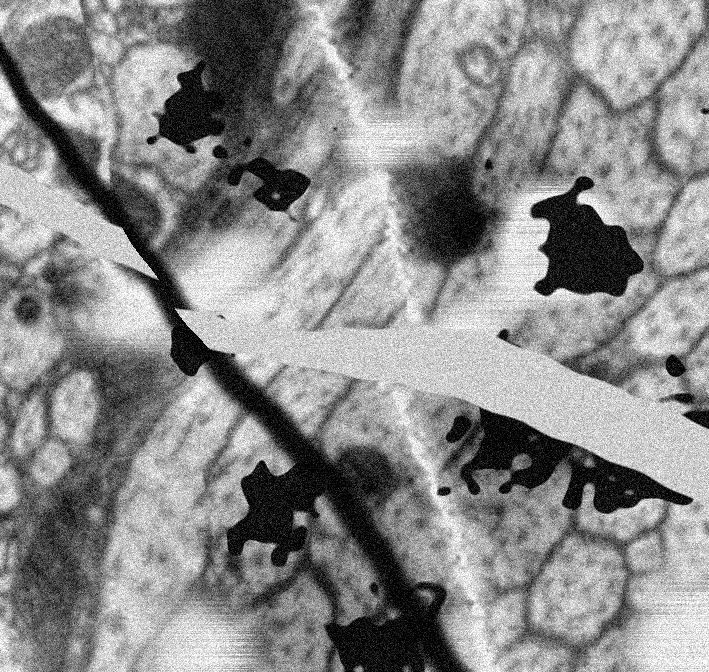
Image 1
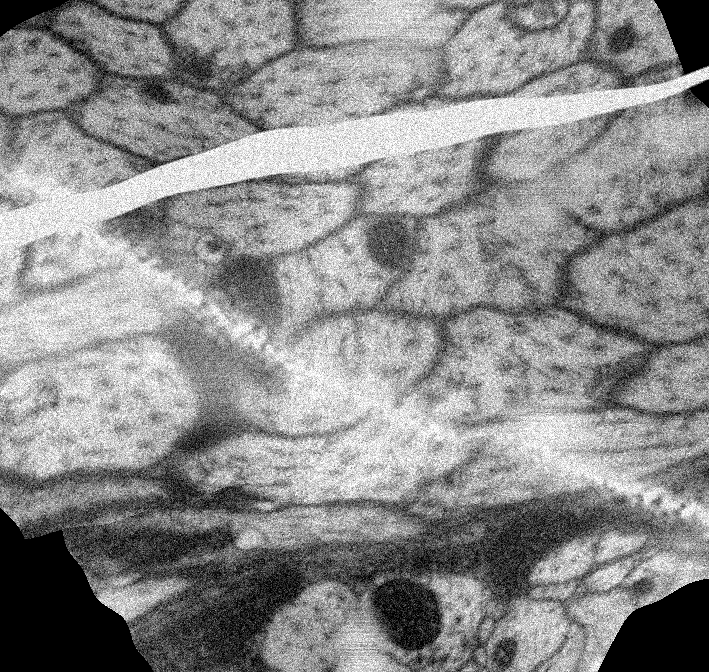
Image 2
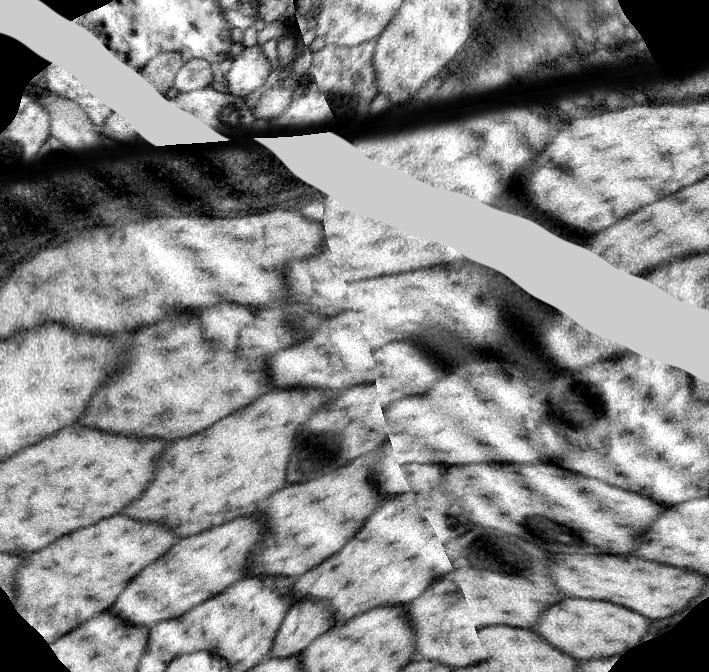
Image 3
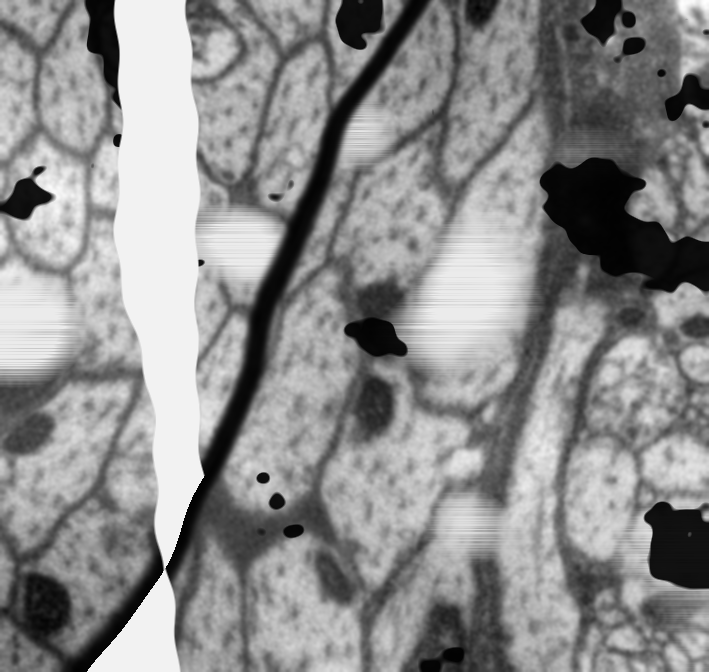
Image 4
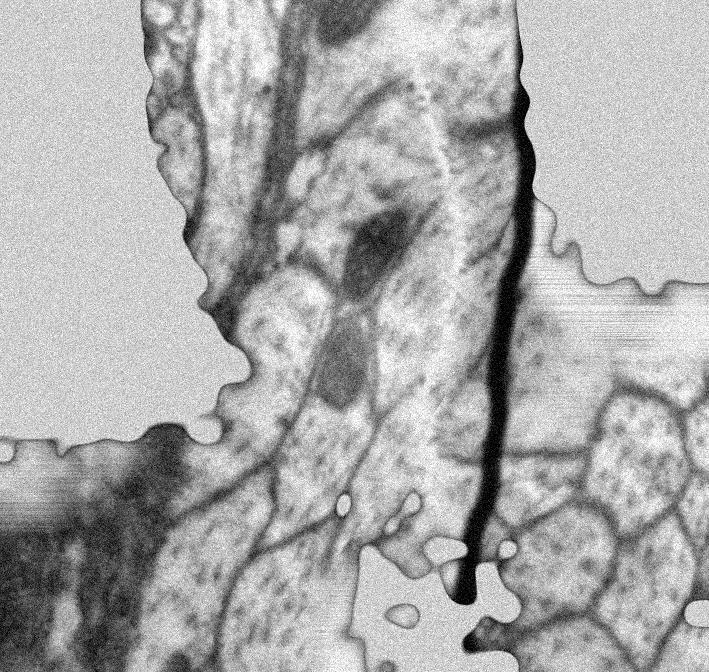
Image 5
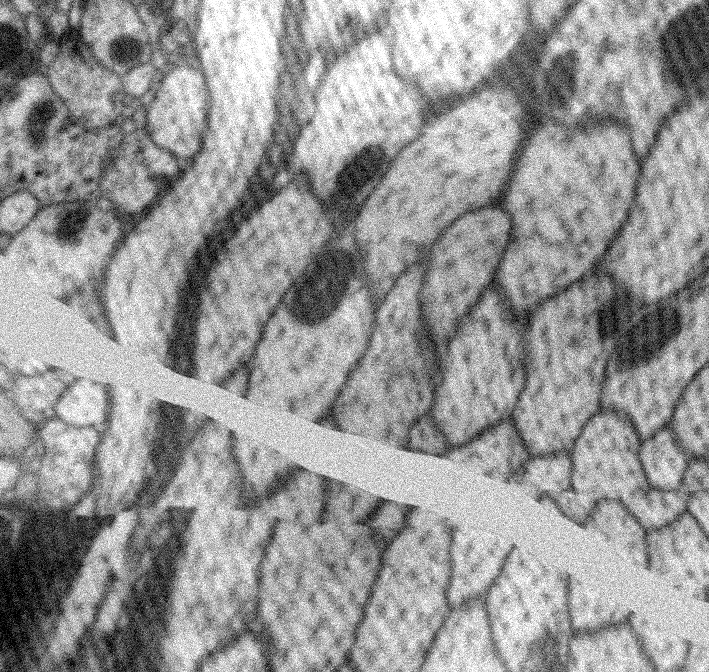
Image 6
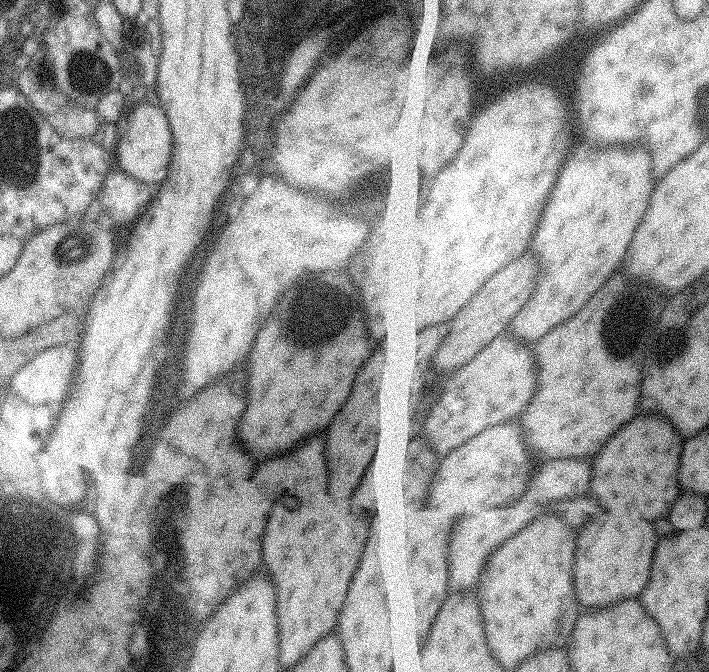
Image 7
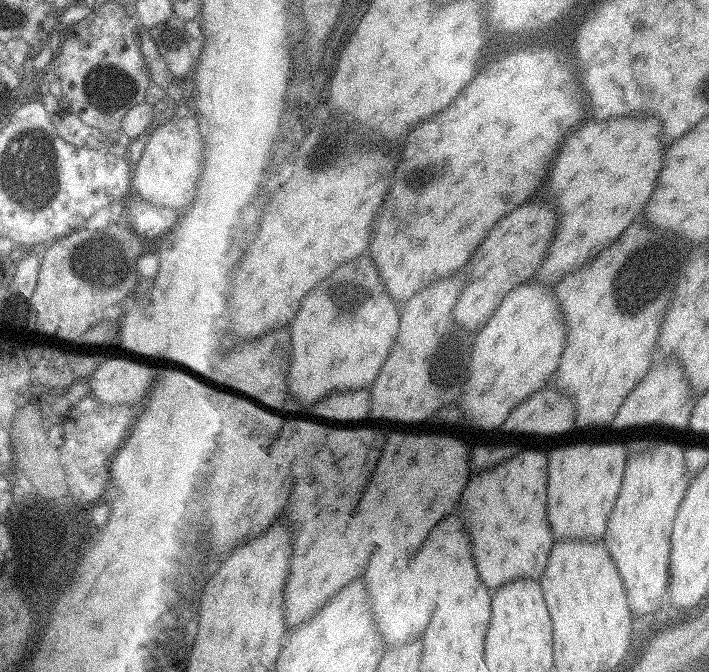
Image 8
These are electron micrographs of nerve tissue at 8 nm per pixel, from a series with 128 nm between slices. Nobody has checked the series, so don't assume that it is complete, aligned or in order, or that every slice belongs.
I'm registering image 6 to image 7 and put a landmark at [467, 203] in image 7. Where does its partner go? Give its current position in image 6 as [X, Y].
[436, 156]

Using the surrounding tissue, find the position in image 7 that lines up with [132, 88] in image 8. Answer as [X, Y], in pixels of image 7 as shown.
[111, 77]

